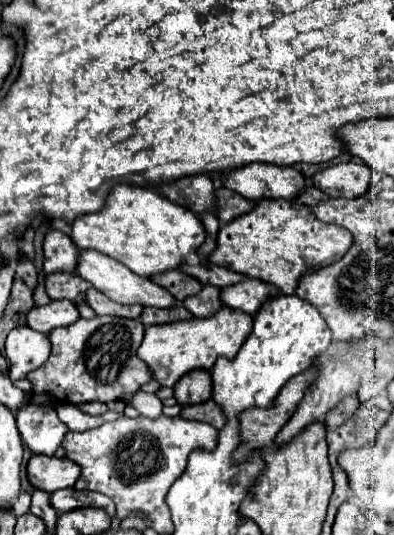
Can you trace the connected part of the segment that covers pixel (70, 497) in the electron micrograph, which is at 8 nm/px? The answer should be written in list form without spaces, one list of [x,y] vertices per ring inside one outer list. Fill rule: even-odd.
[[[67,488],[67,490],[57,490],[55,494],[51,492],[51,504],[57,512],[69,512],[75,508],[87,508],[87,506],[97,506],[97,508],[105,508],[109,512],[109,516],[115,514],[115,504],[113,500],[109,500],[109,496],[101,494],[101,492],[77,492],[75,488]]]

